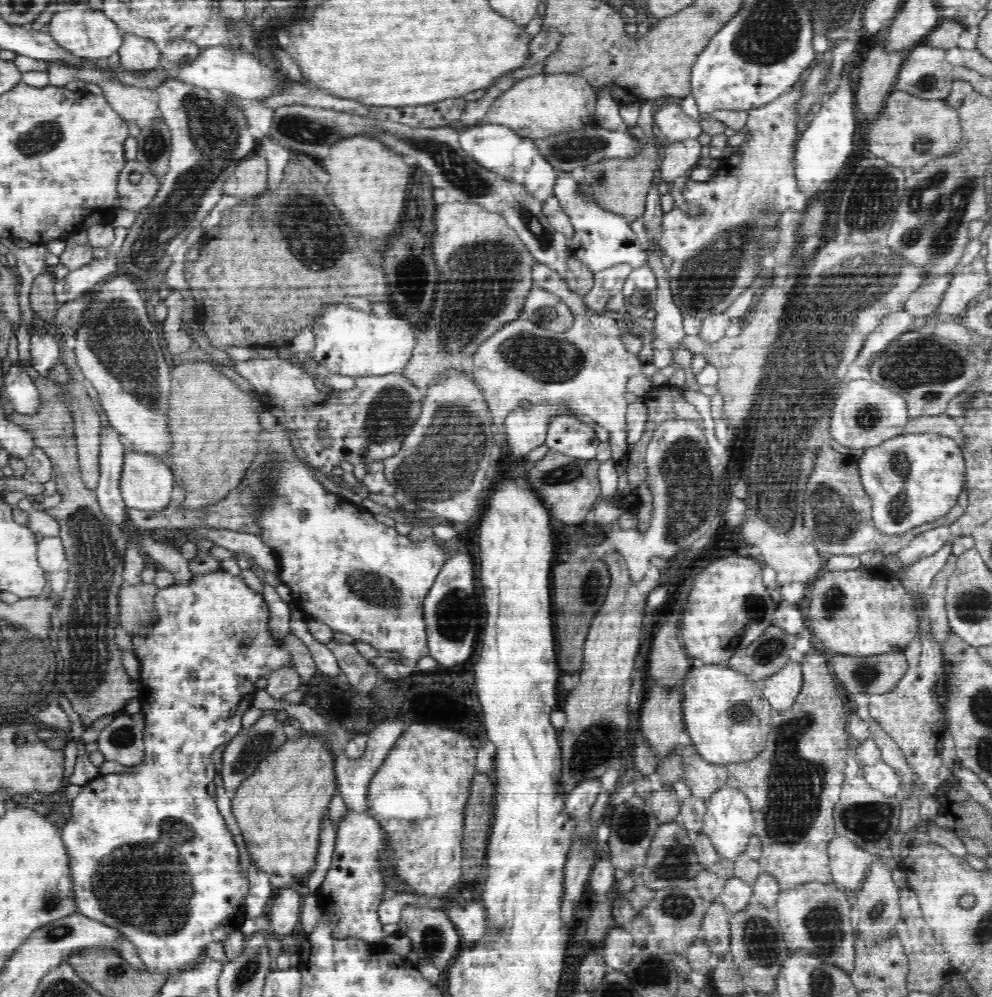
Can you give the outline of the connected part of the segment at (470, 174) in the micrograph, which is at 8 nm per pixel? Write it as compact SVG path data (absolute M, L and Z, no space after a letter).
M342 112L342 138L366 134L382 144L392 146L394 152L402 156L410 156L418 162L422 170L428 172L435 188L443 188L447 192L448 201L458 201L468 204L478 204L488 212L501 214L508 226L517 232L532 257L541 264L552 268L562 278L568 271L566 266L569 260L568 235L561 234L550 226L544 204L534 198L522 184L506 180L497 172L488 170L476 162L459 145L459 128L443 126L436 128L410 128L406 124L390 122L390 120L372 120L364 116L354 116Z

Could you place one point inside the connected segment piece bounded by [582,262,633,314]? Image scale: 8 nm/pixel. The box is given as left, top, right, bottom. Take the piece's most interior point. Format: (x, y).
(609, 282)

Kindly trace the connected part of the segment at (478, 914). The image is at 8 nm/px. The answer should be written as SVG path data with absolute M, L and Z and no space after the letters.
M472 901L468 903L466 908L460 906L448 906L448 919L452 921L453 926L462 936L467 946L472 946L472 940L480 940L480 932L484 932L485 914L480 901Z

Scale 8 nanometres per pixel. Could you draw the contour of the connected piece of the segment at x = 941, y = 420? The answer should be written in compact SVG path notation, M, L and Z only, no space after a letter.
M946 413L938 414L938 416L922 415L914 418L914 420L909 420L904 428L904 434L906 433L936 433L952 437L952 440L955 440L960 447L961 440L963 439L960 426Z

